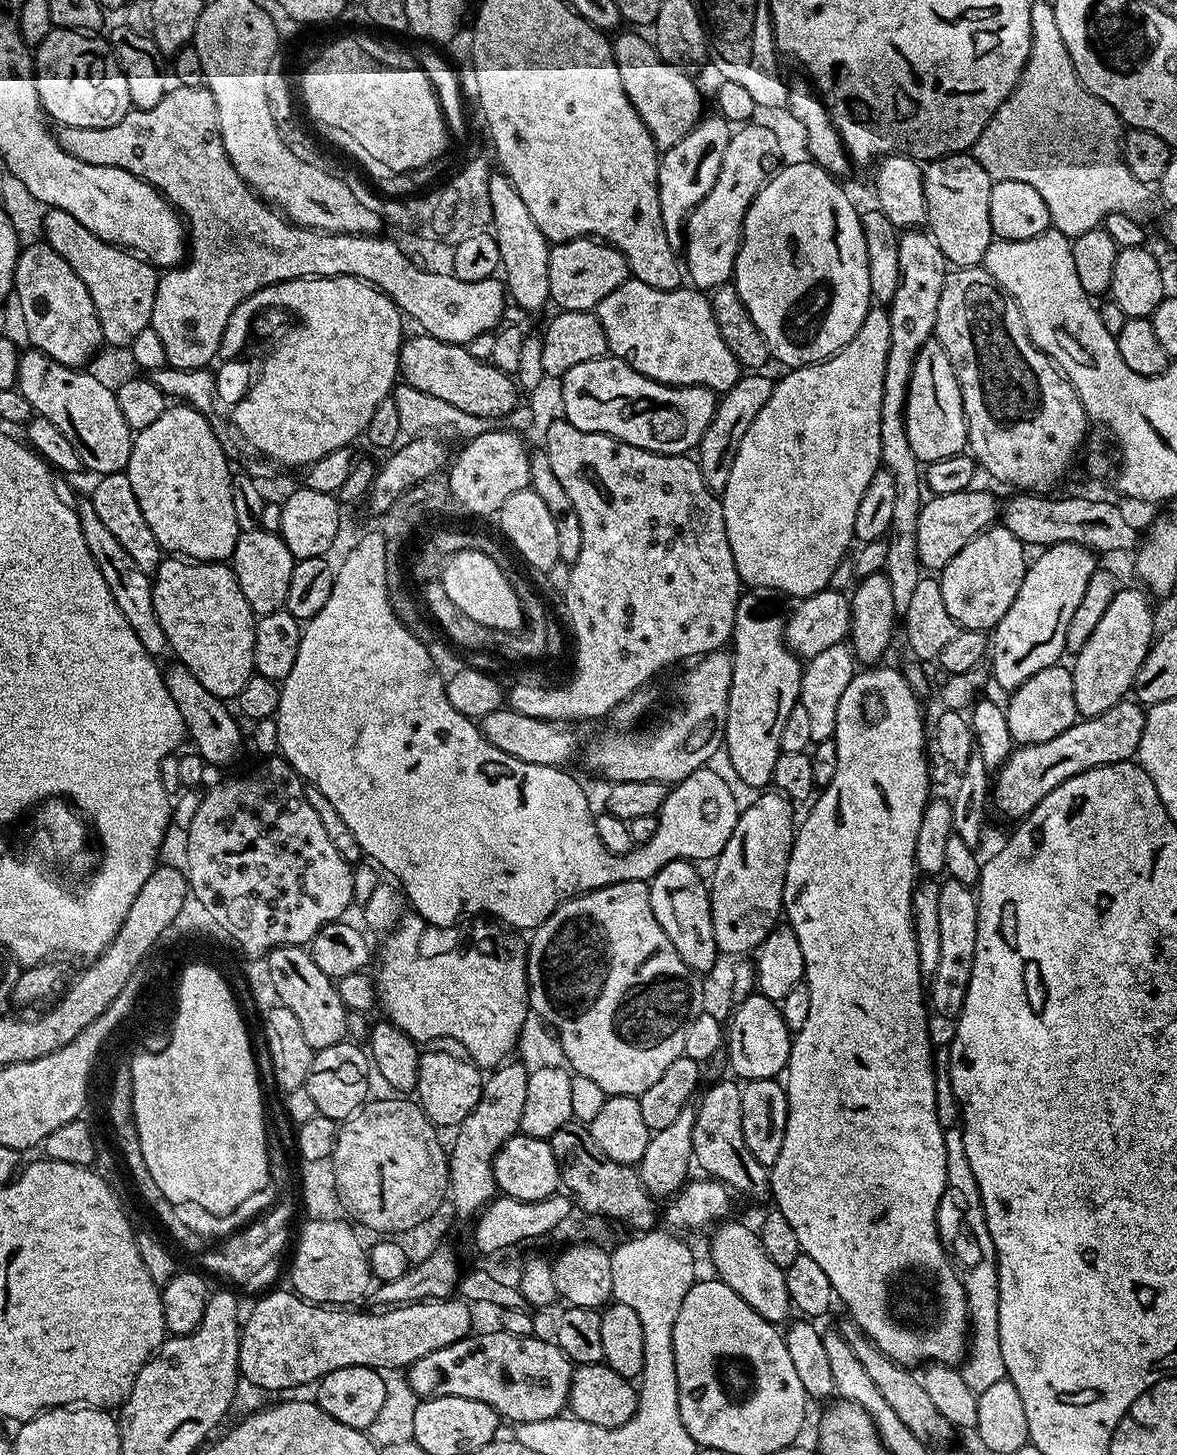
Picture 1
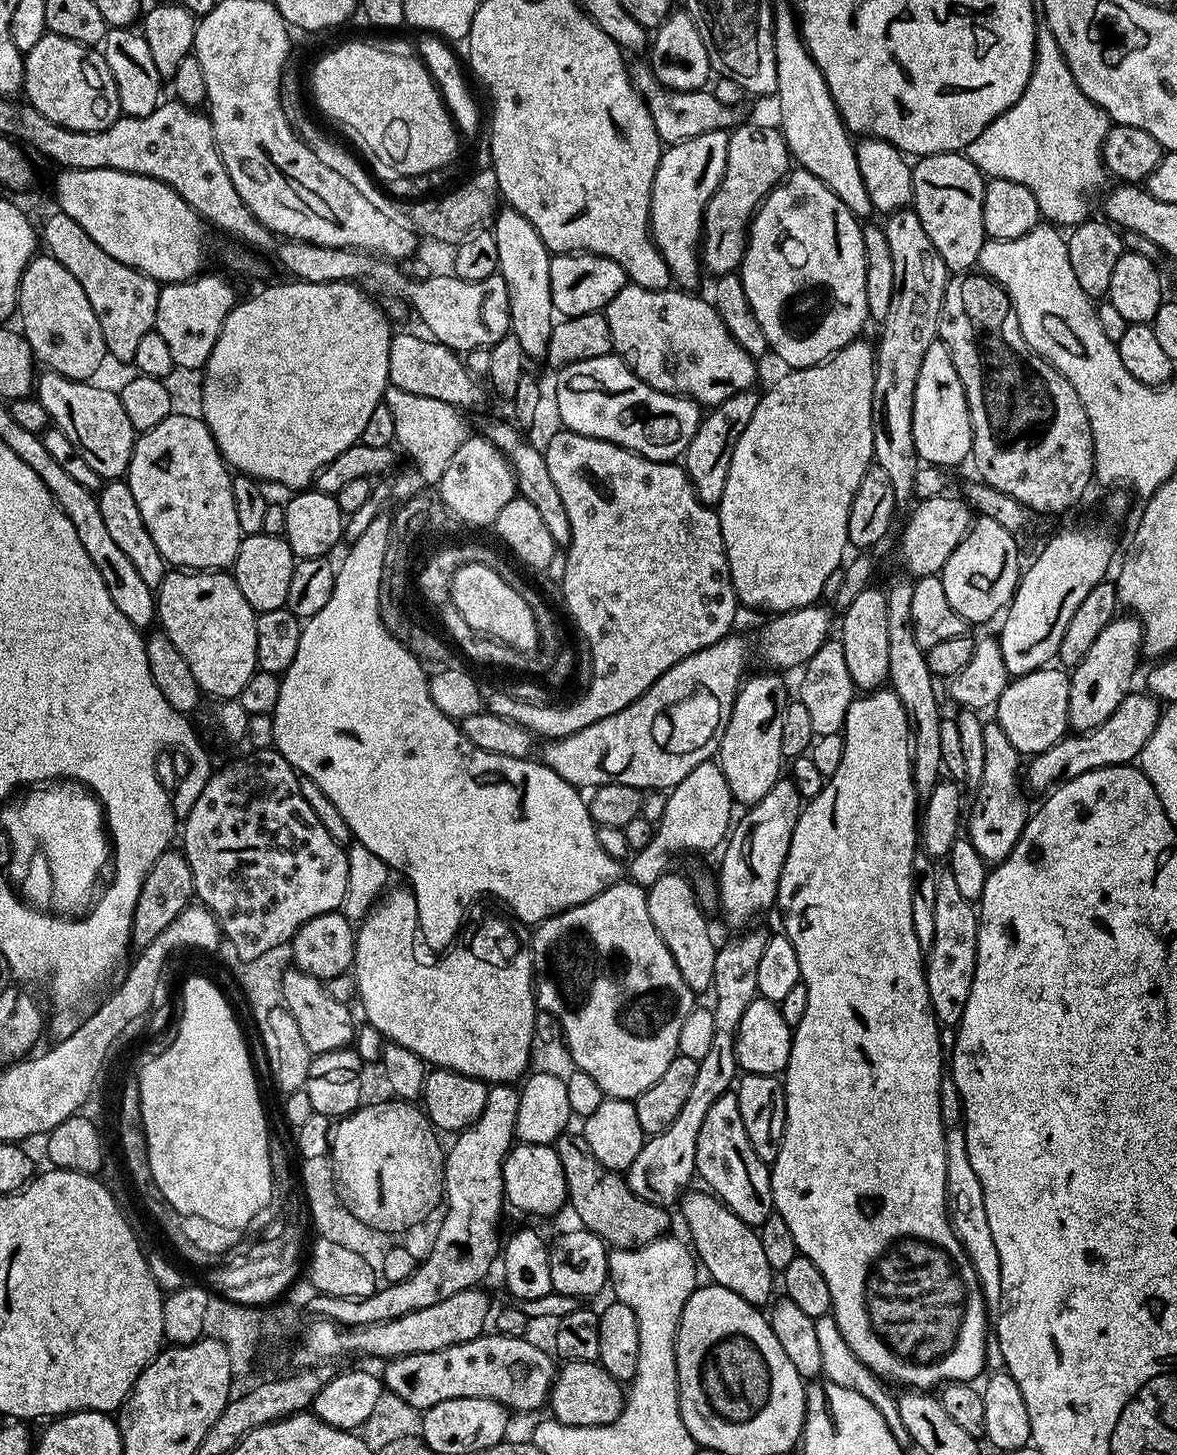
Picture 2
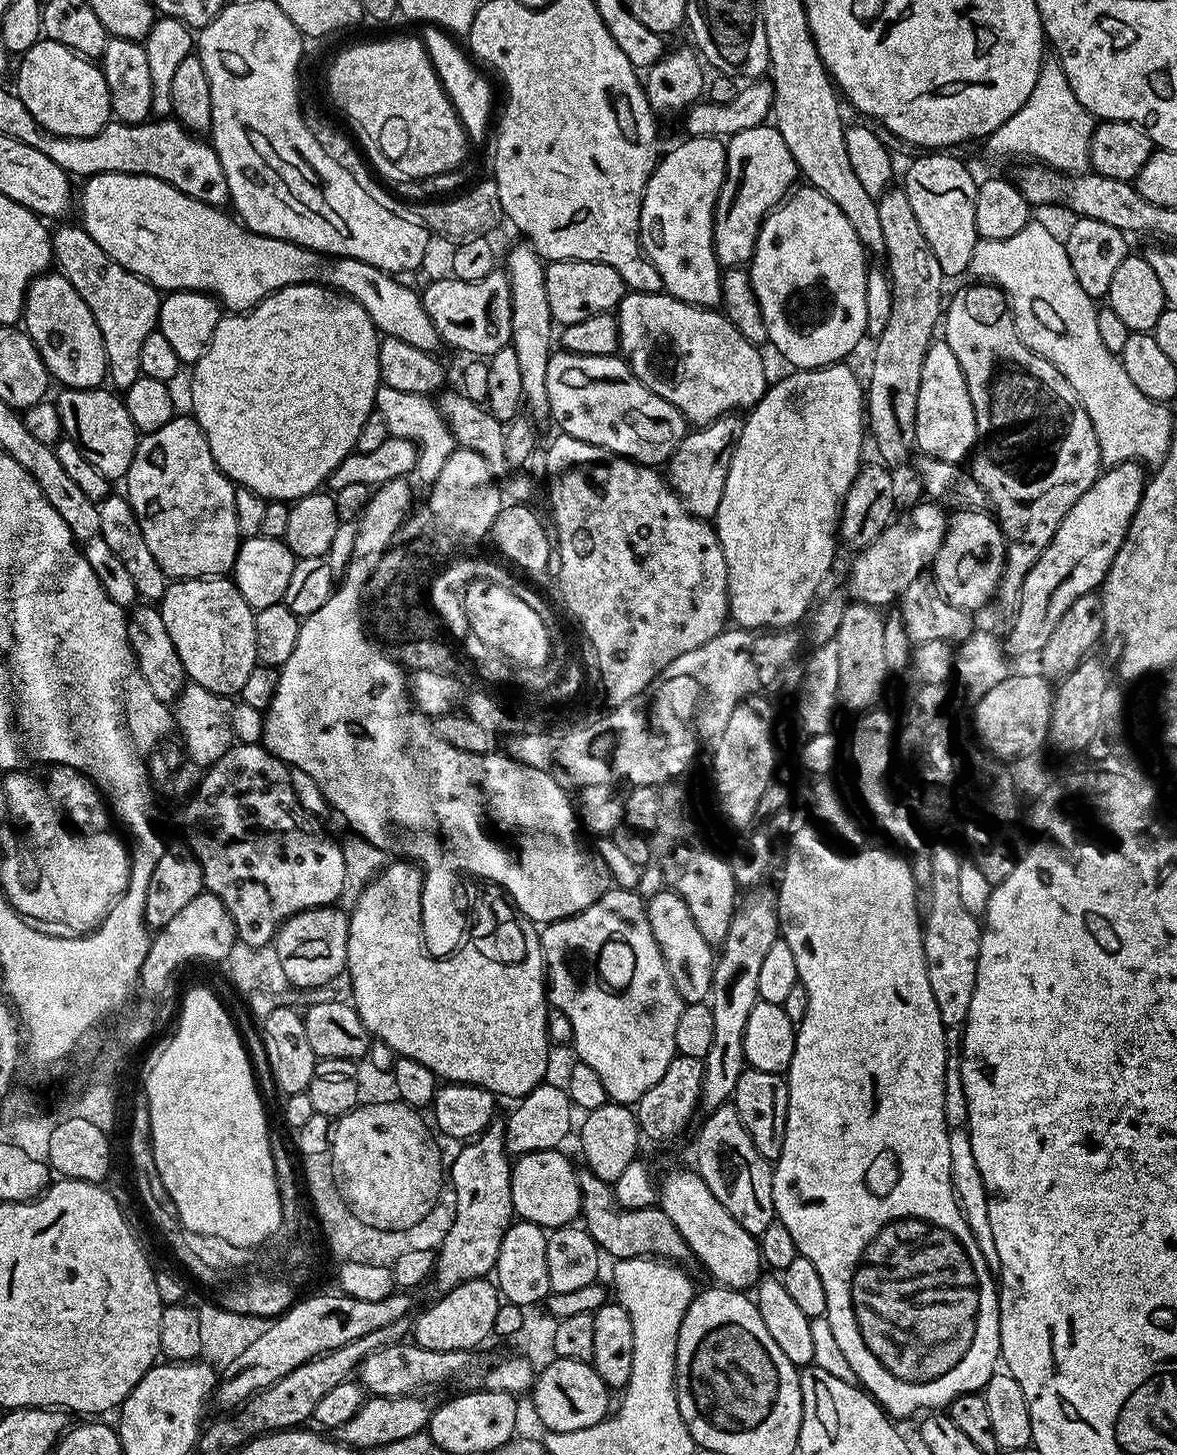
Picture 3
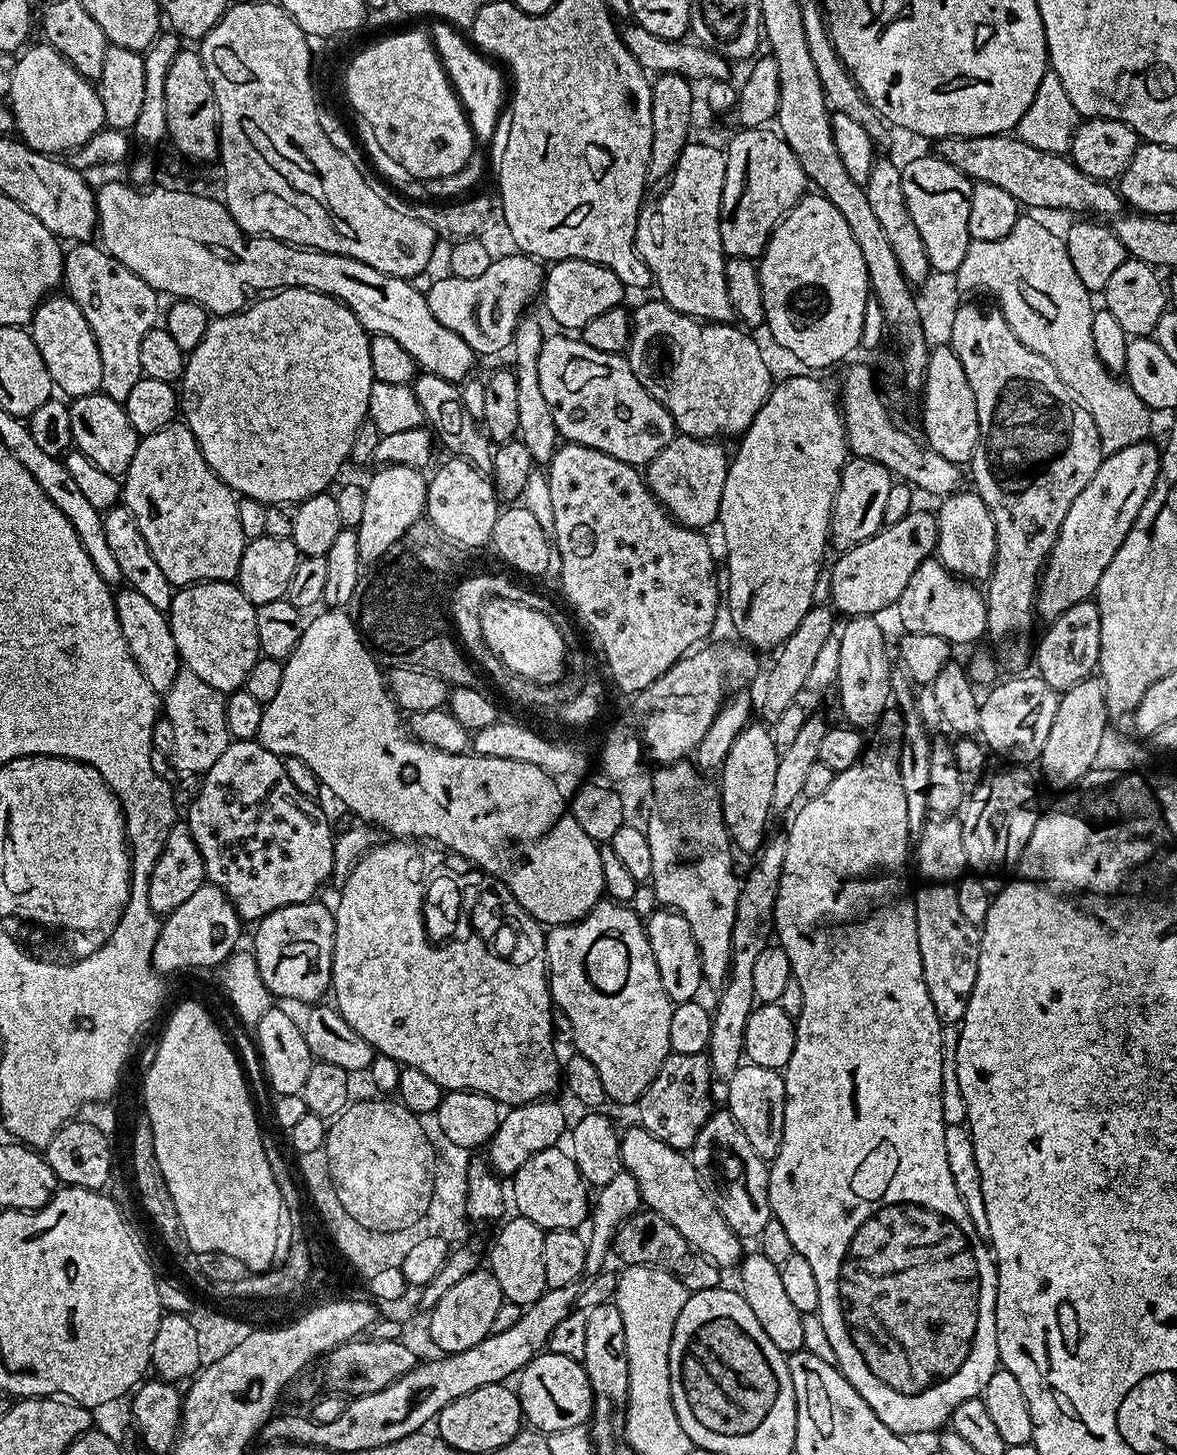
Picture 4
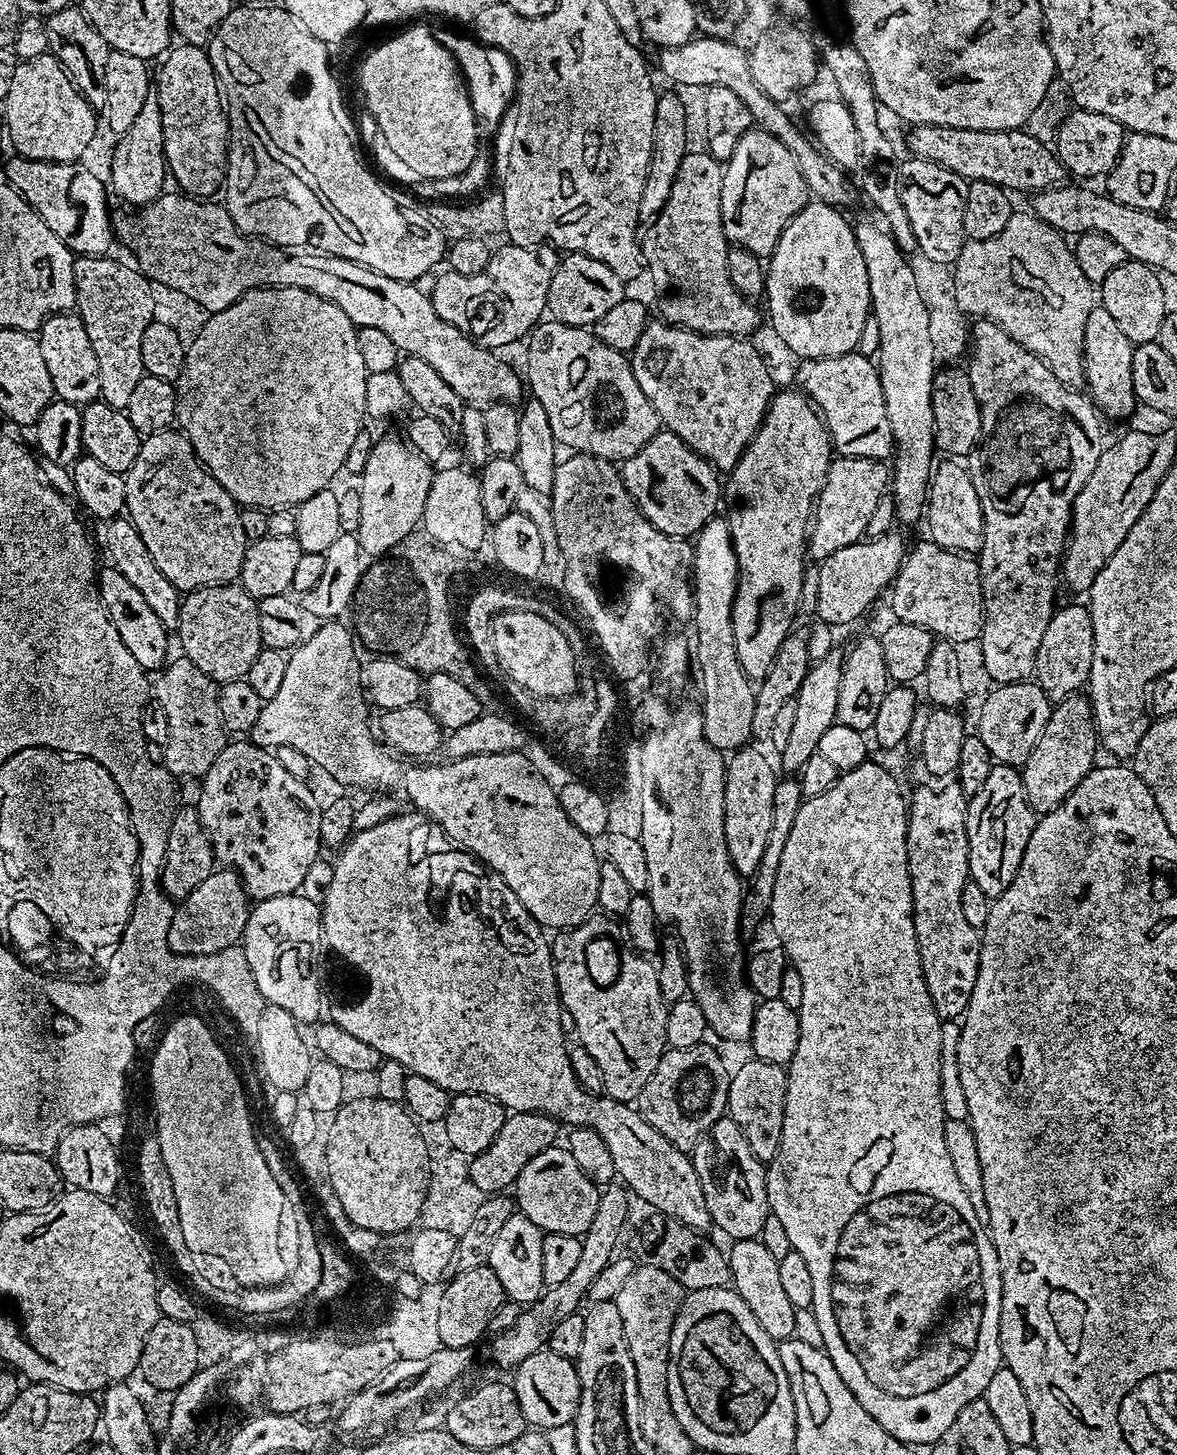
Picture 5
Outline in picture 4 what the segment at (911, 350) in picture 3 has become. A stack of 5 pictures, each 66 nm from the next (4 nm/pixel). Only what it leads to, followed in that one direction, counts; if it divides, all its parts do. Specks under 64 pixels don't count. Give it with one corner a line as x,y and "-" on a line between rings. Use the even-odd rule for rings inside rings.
887,158
877,159
870,170
870,178
865,182
864,193
874,209
874,215
882,226
894,255
898,258
898,266
902,266
902,274
913,286
920,286
932,272
930,258
926,258
926,246
918,235
918,226
914,226
914,218
910,218
910,210
906,210
906,194
902,194
902,178
900,168

